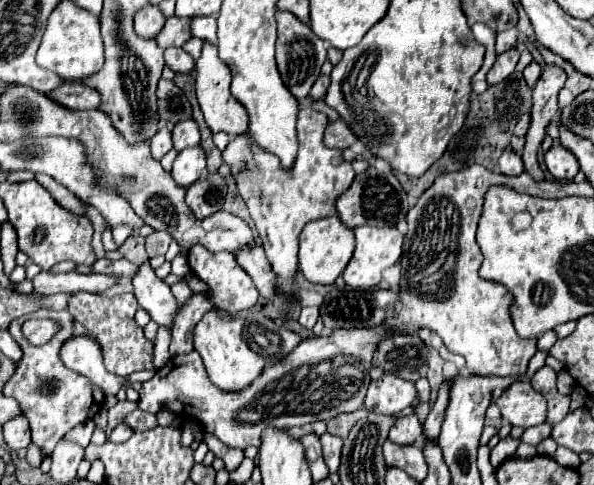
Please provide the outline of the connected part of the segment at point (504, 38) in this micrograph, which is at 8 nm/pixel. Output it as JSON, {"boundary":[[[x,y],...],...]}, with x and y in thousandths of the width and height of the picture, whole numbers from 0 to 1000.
{"boundary":[[[854,62],[854,66],[840,66],[837,82],[833,82],[833,103],[837,107],[850,107],[857,99],[864,99],[870,91],[870,62]]]}

